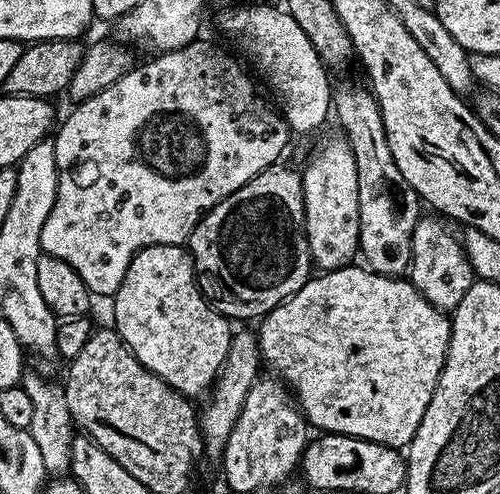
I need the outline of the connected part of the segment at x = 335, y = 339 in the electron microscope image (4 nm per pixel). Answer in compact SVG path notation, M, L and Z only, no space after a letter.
M347 266L331 272L311 275L305 286L296 290L296 294L292 294L283 304L276 306L268 315L261 317L260 323L257 325L259 328L256 328L258 350L265 367L267 364L272 371L278 372L274 373L277 379L285 382L296 393L297 407L305 416L307 425L311 429L318 428L314 430L364 438L368 442L386 444L389 448L402 450L409 445L410 439L416 434L416 430L420 426L420 418L424 418L424 410L428 410L428 402L436 390L436 382L440 378L440 370L444 366L448 354L451 317L443 314L425 300L420 294L420 290L416 290L416 286L411 284L409 279L402 276L385 276L379 272L372 272L365 266L354 267Z

